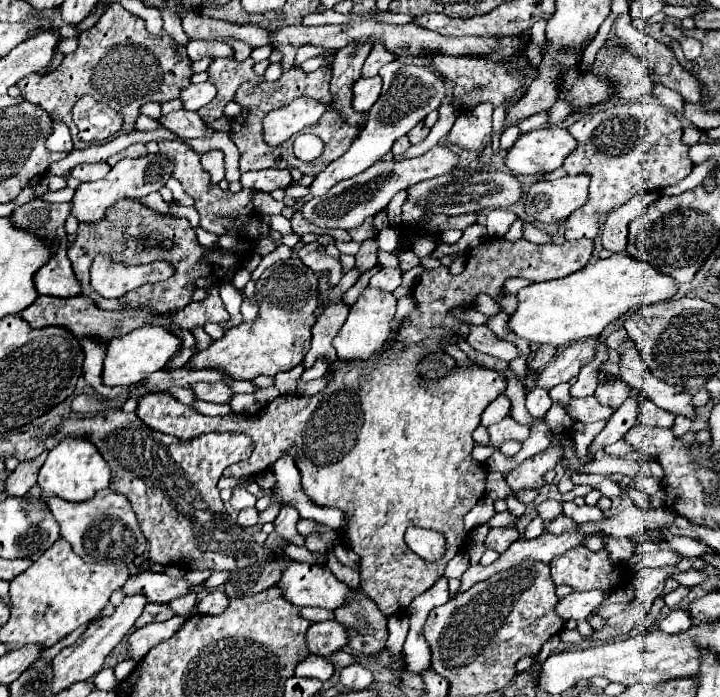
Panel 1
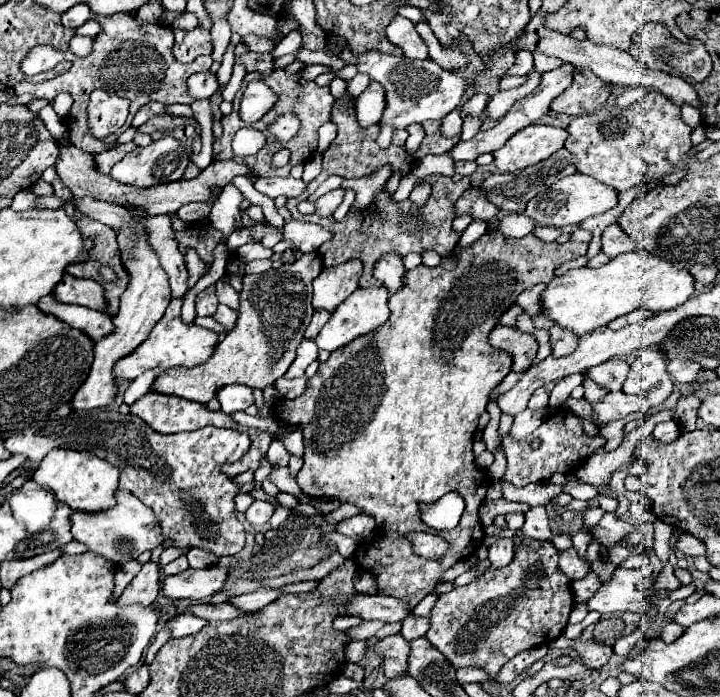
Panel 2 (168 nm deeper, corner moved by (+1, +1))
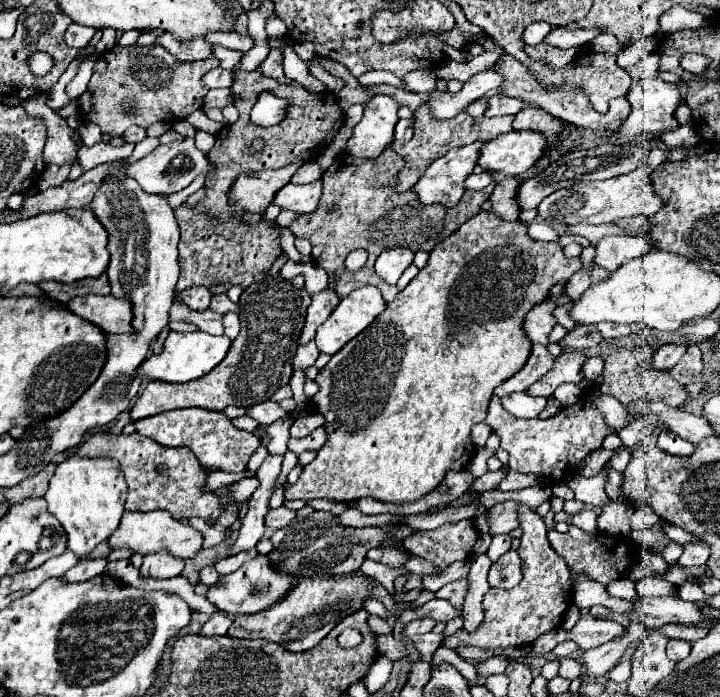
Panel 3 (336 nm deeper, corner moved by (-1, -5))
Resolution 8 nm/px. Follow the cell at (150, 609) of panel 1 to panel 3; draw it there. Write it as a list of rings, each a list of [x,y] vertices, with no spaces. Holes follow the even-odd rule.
[[[355,571],[347,575],[345,579],[343,577],[319,577],[319,575],[299,579],[293,591],[271,609],[255,613],[255,615],[235,617],[227,635],[235,639],[265,639],[265,641],[273,641],[279,645],[287,645],[289,651],[307,651],[315,647],[323,637],[327,637],[329,631],[339,621],[343,621],[343,617],[363,609],[363,603],[369,597],[373,597],[373,589],[377,585],[379,583],[375,583],[363,571]]]

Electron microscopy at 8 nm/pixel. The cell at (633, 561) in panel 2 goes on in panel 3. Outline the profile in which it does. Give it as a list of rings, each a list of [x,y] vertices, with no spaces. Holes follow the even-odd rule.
[[[641,579],[637,581],[637,591],[639,597],[665,597],[665,595],[673,595],[675,587],[663,579]]]

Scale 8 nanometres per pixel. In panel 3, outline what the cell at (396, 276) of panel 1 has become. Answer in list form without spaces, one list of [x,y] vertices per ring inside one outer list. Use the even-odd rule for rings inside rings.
[[[391,249],[383,251],[377,257],[375,271],[381,279],[385,279],[389,285],[397,285],[403,271],[413,263],[413,251],[409,249]]]

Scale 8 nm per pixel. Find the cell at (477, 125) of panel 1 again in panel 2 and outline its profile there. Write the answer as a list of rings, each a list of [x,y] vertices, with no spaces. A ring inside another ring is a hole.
[[[531,71],[531,73],[529,73],[529,79],[527,79],[521,87],[515,87],[515,89],[509,89],[509,91],[499,91],[497,95],[493,95],[491,101],[489,101],[487,107],[485,107],[483,119],[489,119],[489,121],[501,119],[501,117],[509,111],[511,103],[515,103],[517,99],[529,95],[529,93],[533,91],[533,87],[539,85],[539,77],[541,77],[541,73]]]

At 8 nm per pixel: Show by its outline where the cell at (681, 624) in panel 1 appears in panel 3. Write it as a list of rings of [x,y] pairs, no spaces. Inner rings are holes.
[[[669,641],[667,643],[667,657],[671,659],[671,661],[683,661],[687,655],[689,655],[689,651],[691,651],[691,643],[689,641]]]

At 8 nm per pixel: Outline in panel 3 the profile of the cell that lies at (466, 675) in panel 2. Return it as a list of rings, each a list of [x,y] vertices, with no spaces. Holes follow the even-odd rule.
[[[501,655],[501,657],[491,657],[491,659],[487,659],[485,663],[481,663],[477,669],[479,669],[479,673],[483,673],[483,675],[495,675],[495,673],[503,673],[505,671],[505,667],[507,667],[509,663],[505,661],[505,657]]]

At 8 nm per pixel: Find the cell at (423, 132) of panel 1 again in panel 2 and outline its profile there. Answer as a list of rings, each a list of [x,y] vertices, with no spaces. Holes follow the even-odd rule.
[[[425,121],[423,129],[425,129],[425,139],[423,139],[419,151],[415,153],[415,159],[425,157],[427,153],[433,153],[433,155],[445,153],[445,151],[449,151],[455,145],[453,139],[443,139],[441,137],[441,133],[439,133],[439,121]]]

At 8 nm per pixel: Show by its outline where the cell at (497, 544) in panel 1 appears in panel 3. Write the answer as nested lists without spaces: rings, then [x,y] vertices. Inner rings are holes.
[[[507,551],[499,561],[495,561],[491,565],[489,571],[489,585],[491,587],[499,587],[499,589],[513,589],[515,585],[519,585],[521,581],[521,561],[517,551]]]

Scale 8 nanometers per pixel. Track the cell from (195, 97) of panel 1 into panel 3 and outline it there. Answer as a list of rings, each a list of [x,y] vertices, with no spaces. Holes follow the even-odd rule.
[[[221,67],[211,69],[211,71],[203,77],[203,83],[205,83],[209,89],[215,89],[215,87],[231,87],[231,85],[233,85],[233,71],[225,71],[225,69],[221,69]]]

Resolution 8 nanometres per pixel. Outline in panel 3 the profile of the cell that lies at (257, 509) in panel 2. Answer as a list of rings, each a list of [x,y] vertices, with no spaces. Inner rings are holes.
[[[283,505],[283,507],[273,509],[273,511],[269,511],[269,513],[265,515],[265,525],[267,525],[267,529],[275,531],[275,529],[283,529],[283,527],[289,525],[293,519],[295,519],[295,511],[291,511],[291,509],[287,509],[287,507]]]

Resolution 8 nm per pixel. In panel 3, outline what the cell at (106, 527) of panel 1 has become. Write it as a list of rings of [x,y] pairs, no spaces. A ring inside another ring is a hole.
[[[131,511],[131,513],[123,515],[121,525],[109,537],[109,543],[115,549],[131,547],[131,549],[135,549],[135,553],[141,553],[141,555],[167,549],[175,557],[191,559],[191,557],[195,557],[203,549],[203,535],[197,529],[193,529],[189,523],[177,521],[169,513],[165,513],[165,511],[149,511],[149,513],[135,513],[135,511]]]

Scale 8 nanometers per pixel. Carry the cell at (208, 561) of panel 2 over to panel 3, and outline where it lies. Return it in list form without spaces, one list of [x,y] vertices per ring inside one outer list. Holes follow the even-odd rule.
[[[205,565],[205,567],[199,571],[199,579],[201,579],[201,583],[205,583],[207,587],[213,587],[213,585],[219,583],[219,573],[217,573],[217,569],[215,569],[213,565]]]

